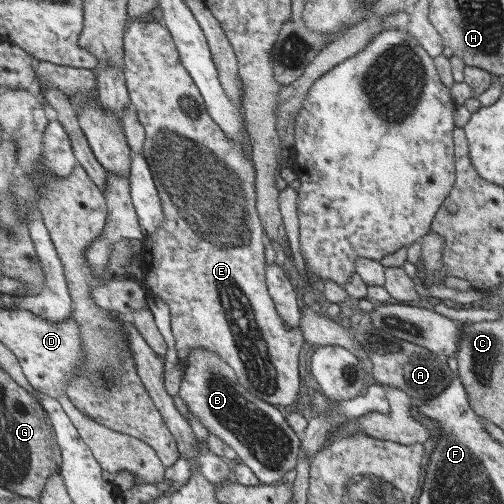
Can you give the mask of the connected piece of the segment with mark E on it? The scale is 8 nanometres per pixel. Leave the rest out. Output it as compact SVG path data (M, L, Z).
M148 16L131 19L123 34L123 43L125 56L122 76L128 90L130 105L135 108L138 122L143 127L142 156L149 168L153 185L159 195L161 212L163 212L163 221L160 228L153 234L147 234L143 237L140 262L144 264L145 275L142 275L140 283L145 288L147 296L160 298L167 304L170 314L170 330L175 341L175 352L183 367L185 359L192 354L193 350L207 348L207 350L217 352L231 368L235 368L237 380L249 394L272 405L289 406L289 404L297 404L297 400L301 400L301 396L303 396L301 392L305 392L301 388L301 384L305 384L305 380L301 380L301 376L305 376L305 372L301 372L301 352L305 352L306 342L301 328L298 326L289 328L288 325L284 324L282 316L277 312L277 303L272 300L271 294L268 292L265 267L269 266L269 237L268 231L260 225L257 215L256 167L253 164L253 159L245 156L247 144L225 137L223 131L207 115L207 108L205 108L205 102L201 98L199 88L195 86L193 78L188 76L180 63L170 32L159 21L150 20Z

